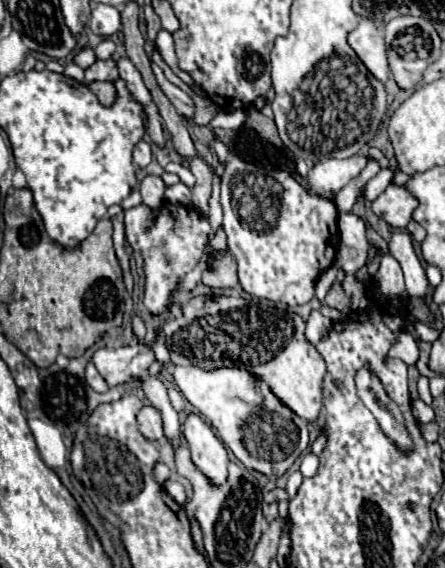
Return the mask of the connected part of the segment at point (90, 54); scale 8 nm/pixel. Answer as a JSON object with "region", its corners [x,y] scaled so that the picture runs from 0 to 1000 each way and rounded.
{"region":[[[189,85],[171,92],[166,109],[184,121],[196,121],[216,107],[209,86]]]}

